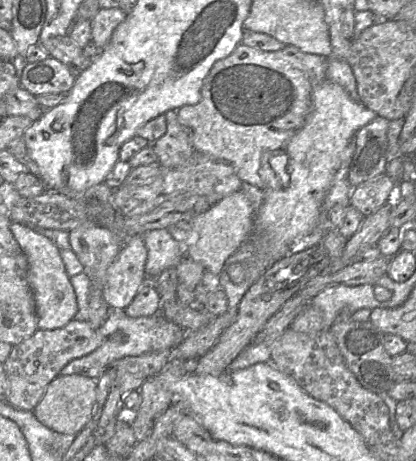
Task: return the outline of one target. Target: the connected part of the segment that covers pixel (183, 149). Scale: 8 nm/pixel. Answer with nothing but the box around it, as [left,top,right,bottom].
[151,110,194,168]

